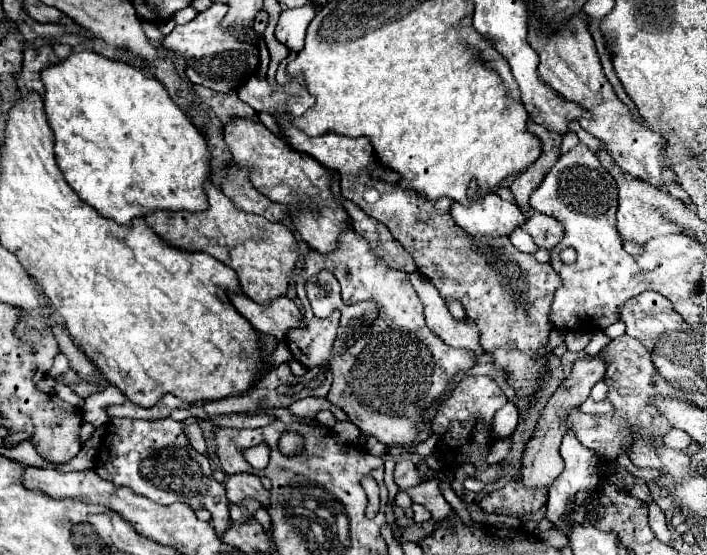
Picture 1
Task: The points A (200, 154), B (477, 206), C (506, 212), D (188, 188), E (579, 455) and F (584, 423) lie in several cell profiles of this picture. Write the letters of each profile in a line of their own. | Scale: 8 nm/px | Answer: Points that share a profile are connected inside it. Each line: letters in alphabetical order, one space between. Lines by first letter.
A D
B C
E
F

